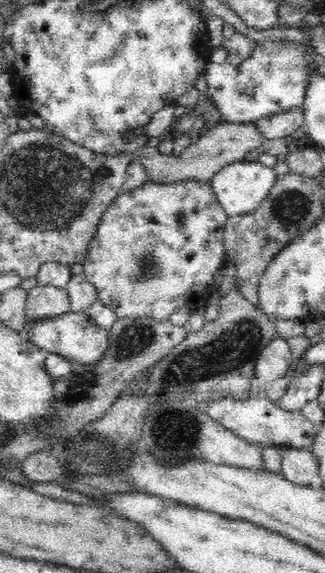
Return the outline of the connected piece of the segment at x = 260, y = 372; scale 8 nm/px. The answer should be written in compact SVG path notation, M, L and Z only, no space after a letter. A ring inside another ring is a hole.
M275 339L262 351L254 367L255 377L273 383L288 373L292 365L290 348L284 339Z

